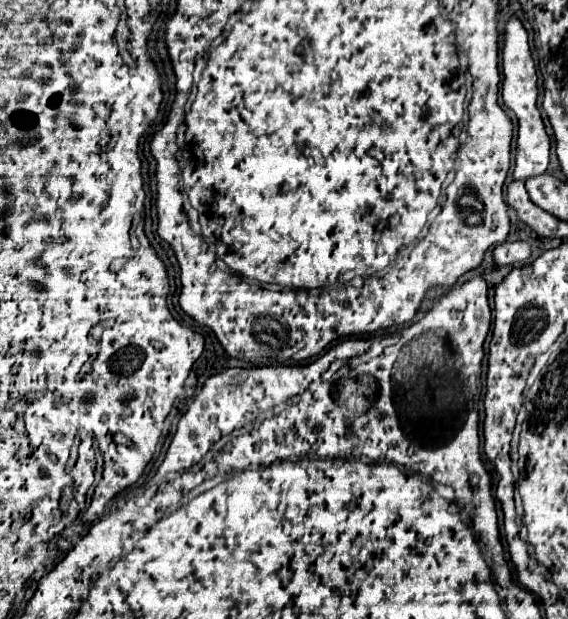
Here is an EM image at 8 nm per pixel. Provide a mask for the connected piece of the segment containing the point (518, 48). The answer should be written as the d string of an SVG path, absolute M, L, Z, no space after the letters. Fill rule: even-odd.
M510 17L504 27L504 47L502 47L502 99L504 105L510 107L518 117L518 147L516 147L516 165L514 165L514 179L528 179L534 175L542 175L548 169L548 153L550 153L550 139L546 127L542 123L540 111L536 107L536 67L534 59L528 49L528 33L522 27L518 17Z

